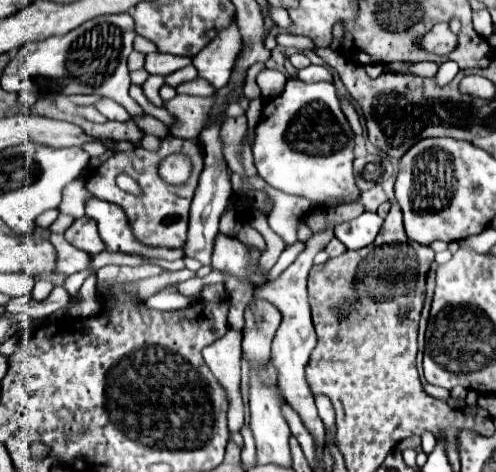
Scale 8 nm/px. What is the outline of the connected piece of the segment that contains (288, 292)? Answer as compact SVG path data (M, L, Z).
M328 224L324 230L312 234L312 238L306 240L304 252L276 280L272 280L264 288L260 288L262 298L266 298L270 304L274 304L282 314L280 328L276 330L276 336L272 342L272 362L276 362L276 368L280 372L280 390L284 392L286 402L300 414L304 426L314 434L314 438L318 440L320 446L324 446L324 424L318 418L318 412L314 406L314 396L310 394L310 388L304 380L304 366L308 364L310 352L316 346L316 332L312 326L310 306L308 306L308 298L306 298L306 278L308 278L308 272L312 268L314 256L320 250L324 250L332 238L334 238L334 226L332 224Z

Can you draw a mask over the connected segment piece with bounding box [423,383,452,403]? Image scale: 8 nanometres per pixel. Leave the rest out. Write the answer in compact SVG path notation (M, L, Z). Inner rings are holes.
M425 384L423 386L425 392L432 396L433 398L445 401L446 403L452 401L452 397L450 395L450 391L446 390L445 388L434 386L432 384Z

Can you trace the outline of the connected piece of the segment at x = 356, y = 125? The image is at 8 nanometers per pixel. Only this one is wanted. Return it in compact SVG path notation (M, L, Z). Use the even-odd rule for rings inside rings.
M343 100L341 109L350 124L350 128L352 128L352 132L354 132L354 136L360 138L360 136L362 136L362 126L360 123L360 116L355 106L351 102Z

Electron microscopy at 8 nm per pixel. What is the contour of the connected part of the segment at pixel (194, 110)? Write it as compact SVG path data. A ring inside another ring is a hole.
M180 94L164 102L164 108L176 118L176 124L170 126L170 134L178 138L198 138L214 102L216 102L214 96L196 98L196 96L180 96Z

